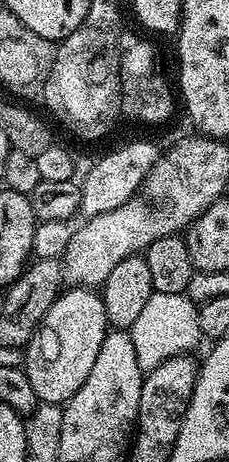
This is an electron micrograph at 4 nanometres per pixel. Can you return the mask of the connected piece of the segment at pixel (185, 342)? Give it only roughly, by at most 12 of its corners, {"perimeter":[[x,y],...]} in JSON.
{"perimeter":[[153,293],[129,327],[144,371],[203,340],[185,293]]}

